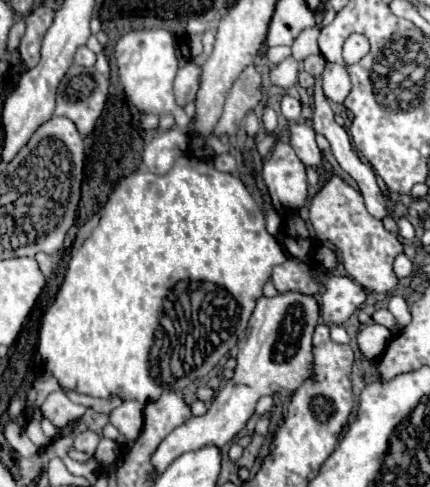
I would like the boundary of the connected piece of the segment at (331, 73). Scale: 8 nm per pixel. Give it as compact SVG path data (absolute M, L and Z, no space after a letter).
M326 64L324 68L324 74L322 74L322 86L324 86L324 94L328 96L330 102L336 102L336 104L342 104L352 88L350 84L350 76L346 72L344 66L340 64Z

